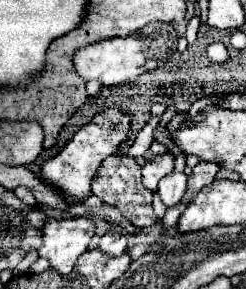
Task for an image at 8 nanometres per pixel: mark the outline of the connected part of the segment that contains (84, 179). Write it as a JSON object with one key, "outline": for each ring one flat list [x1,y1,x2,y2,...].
{"outline":[[117,107,99,111,89,125,79,129,73,139,55,155,51,161,47,161,41,169,41,181,47,181,47,185,55,185,61,189,65,201,83,201,83,197,91,195,91,179,99,167,99,163,117,153,119,145,127,139,129,133,129,117,121,113]]}

